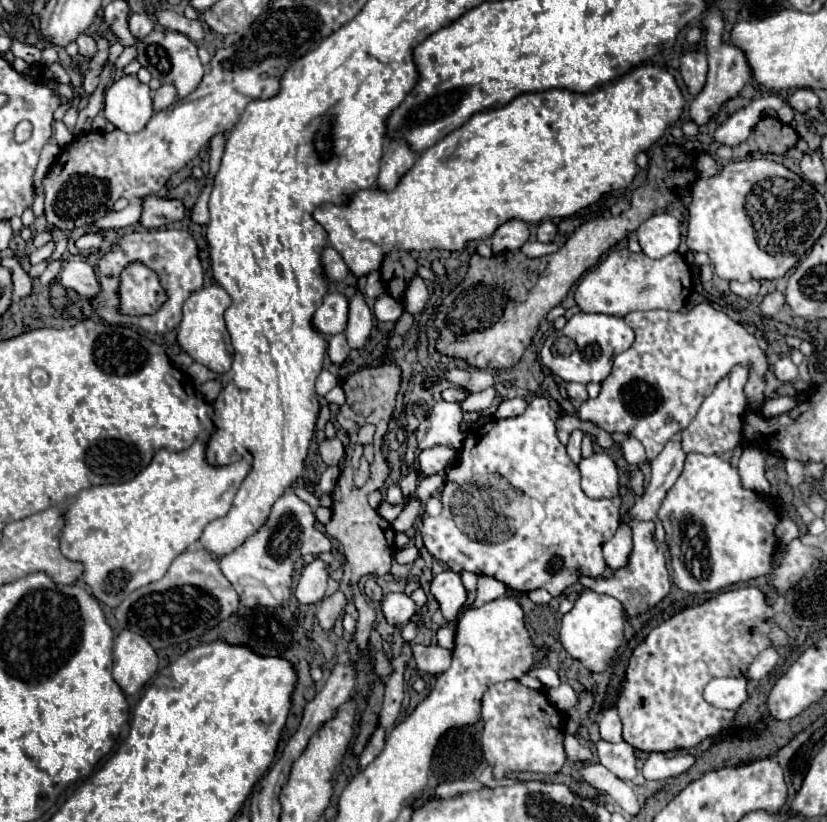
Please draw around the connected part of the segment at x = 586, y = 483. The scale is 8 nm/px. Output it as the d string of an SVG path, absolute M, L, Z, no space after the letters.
M592 454L578 466L582 472L582 490L586 496L596 500L618 496L618 470L608 454Z

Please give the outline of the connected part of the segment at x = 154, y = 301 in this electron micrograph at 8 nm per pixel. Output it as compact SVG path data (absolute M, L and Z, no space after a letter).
M130 262L120 274L118 298L120 312L130 316L144 316L154 314L168 296L154 270L142 262Z

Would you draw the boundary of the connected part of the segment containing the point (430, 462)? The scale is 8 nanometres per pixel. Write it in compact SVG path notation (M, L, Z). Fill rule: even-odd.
M430 448L430 450L422 450L422 454L418 456L418 470L422 478L434 476L438 472L444 472L446 462L452 458L456 450L454 448Z

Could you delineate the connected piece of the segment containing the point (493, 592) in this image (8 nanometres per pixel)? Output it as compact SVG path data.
M478 576L476 600L474 600L472 604L466 604L466 606L460 610L458 618L462 616L464 610L468 610L468 608L480 608L480 606L484 606L486 602L496 600L496 598L500 598L500 596L504 596L504 594L506 594L506 586L504 586L500 580L494 580L492 576Z

